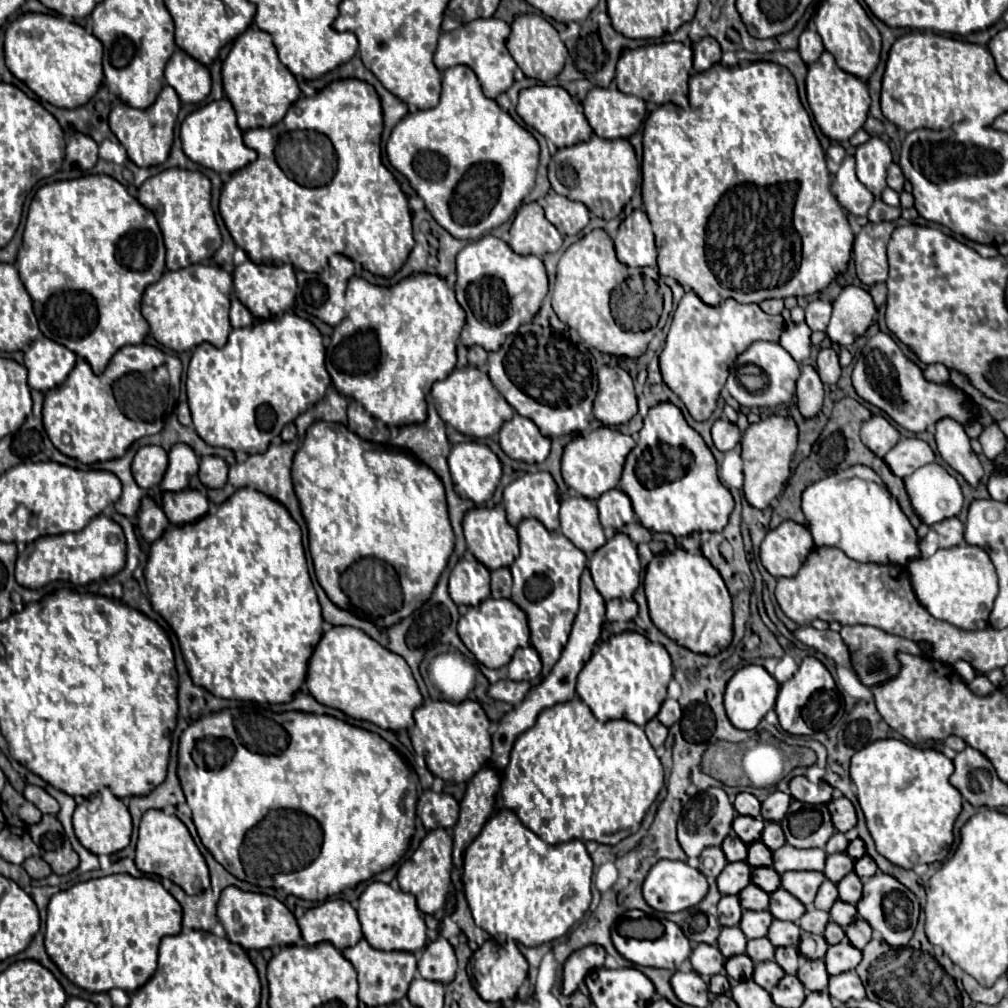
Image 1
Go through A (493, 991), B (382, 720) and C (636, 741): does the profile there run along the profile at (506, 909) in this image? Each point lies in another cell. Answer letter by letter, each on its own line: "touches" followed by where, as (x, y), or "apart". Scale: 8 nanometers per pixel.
A: touches (504, 940)
B: apart
C: touches (536, 834)

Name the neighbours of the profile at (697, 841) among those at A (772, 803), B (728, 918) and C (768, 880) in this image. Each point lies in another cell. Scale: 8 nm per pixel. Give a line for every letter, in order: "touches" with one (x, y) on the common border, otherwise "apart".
A: apart
B: apart
C: apart

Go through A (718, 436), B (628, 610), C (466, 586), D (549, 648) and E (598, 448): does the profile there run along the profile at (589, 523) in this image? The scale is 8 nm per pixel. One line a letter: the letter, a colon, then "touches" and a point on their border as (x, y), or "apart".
A: apart
B: apart
C: apart
D: touches (573, 543)
E: touches (583, 496)

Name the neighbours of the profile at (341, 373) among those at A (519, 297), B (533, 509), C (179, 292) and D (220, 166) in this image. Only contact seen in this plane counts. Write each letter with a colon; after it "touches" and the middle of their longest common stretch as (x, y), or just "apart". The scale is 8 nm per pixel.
A: touches (464, 313)
B: apart
C: apart
D: apart

